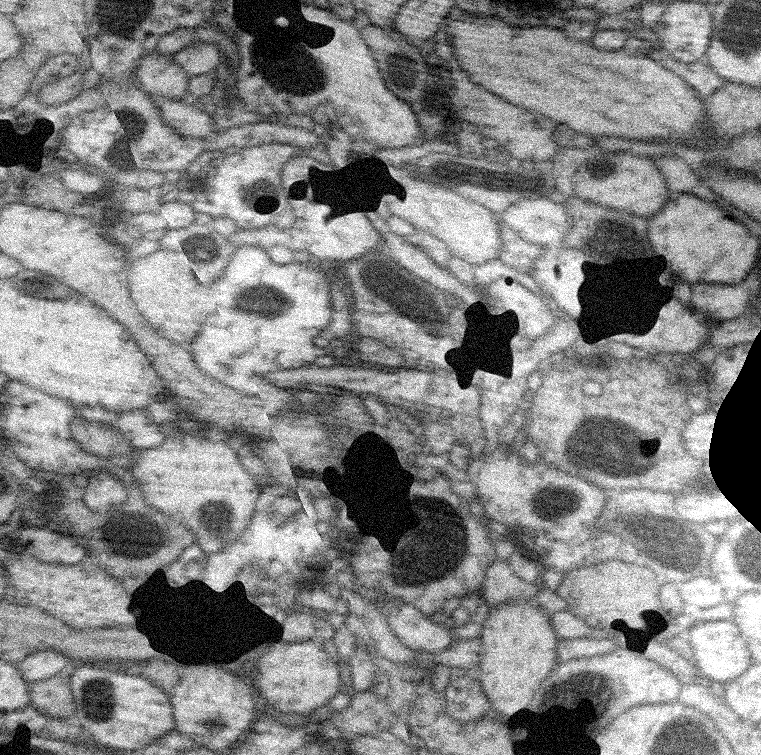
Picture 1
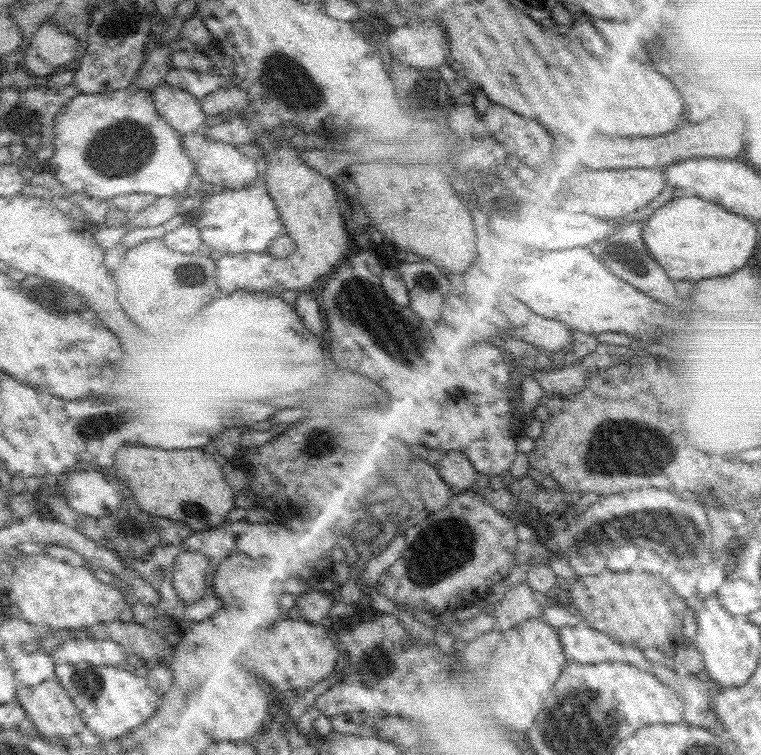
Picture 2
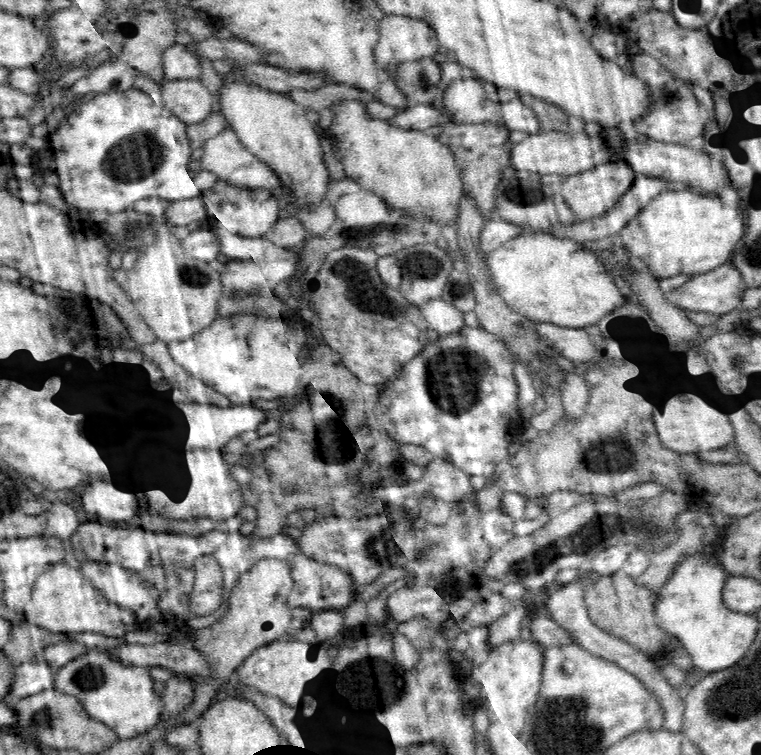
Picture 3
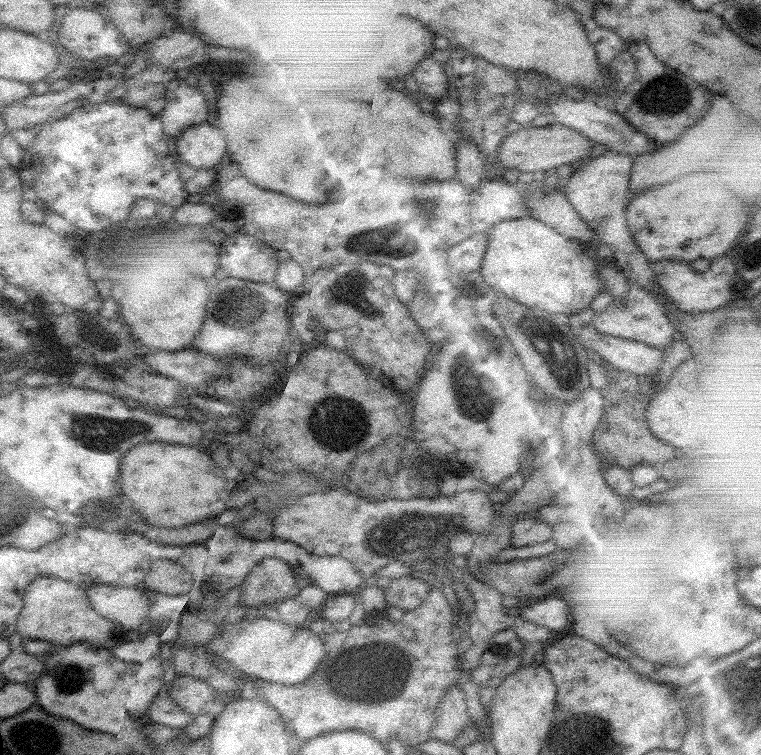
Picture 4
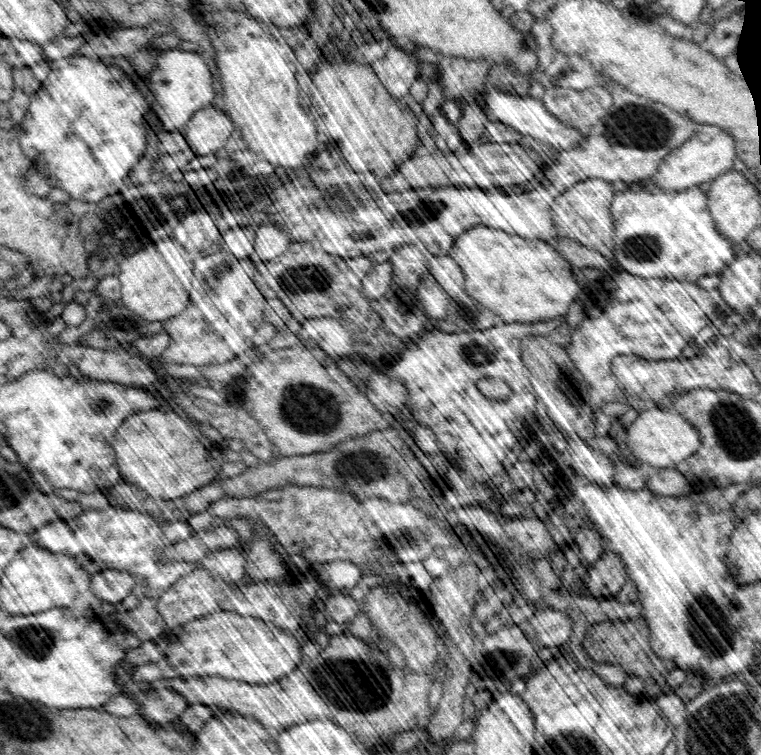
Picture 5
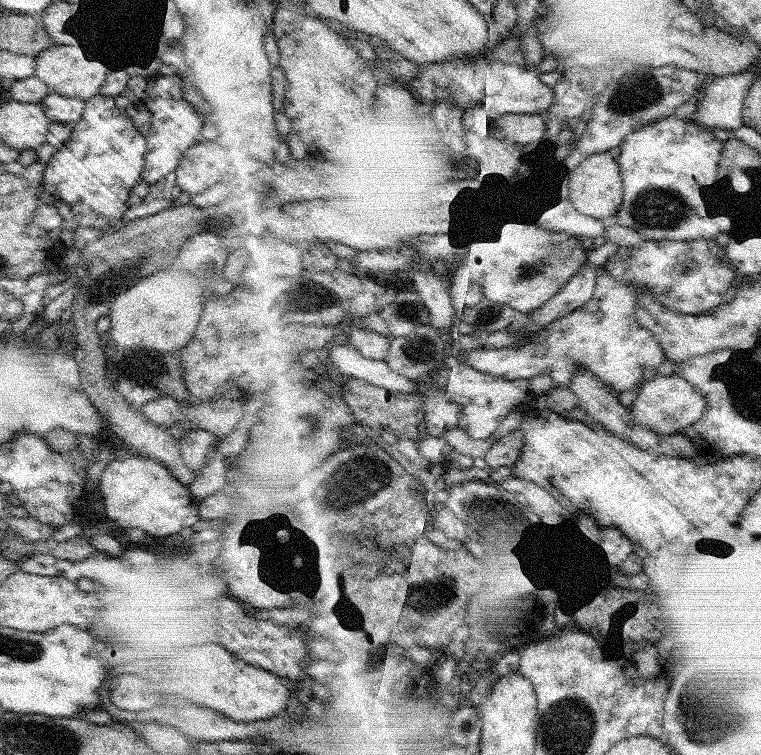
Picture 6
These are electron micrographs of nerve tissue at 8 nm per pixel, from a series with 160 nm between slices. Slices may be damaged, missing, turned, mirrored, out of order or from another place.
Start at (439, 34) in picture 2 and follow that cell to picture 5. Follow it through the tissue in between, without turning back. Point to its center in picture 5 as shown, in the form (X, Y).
(397, 70)

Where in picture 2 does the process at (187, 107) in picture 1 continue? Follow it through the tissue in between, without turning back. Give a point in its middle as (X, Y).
(215, 163)

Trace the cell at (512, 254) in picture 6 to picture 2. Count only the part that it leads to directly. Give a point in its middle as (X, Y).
(571, 286)

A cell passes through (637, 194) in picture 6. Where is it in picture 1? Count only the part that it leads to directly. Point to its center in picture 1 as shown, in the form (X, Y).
(694, 240)

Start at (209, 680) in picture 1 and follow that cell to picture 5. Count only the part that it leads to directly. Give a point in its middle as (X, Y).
(234, 753)

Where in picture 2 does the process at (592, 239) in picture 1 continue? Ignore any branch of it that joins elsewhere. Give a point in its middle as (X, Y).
(625, 255)

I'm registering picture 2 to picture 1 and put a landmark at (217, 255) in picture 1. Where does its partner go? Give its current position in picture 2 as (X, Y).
(216, 278)

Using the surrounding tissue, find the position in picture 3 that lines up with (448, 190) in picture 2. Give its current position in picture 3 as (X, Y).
(446, 170)

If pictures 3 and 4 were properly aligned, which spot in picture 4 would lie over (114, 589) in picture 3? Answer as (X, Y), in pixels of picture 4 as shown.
(109, 599)

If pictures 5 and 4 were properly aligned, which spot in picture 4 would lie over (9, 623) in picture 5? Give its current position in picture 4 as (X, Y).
(27, 650)

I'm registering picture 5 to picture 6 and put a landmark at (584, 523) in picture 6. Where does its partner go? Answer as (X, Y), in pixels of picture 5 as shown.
(584, 563)

